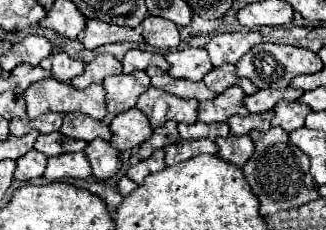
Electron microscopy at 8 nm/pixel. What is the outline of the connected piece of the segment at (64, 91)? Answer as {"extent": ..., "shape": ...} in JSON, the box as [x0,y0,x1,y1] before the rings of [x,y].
{"extent":[24,79,106,119],"shape":[[[42,79],[24,91],[28,117],[36,119],[44,113],[72,113],[80,111],[94,119],[106,117],[106,89],[102,85],[90,85],[86,89],[74,89],[70,83],[56,79]]]}

